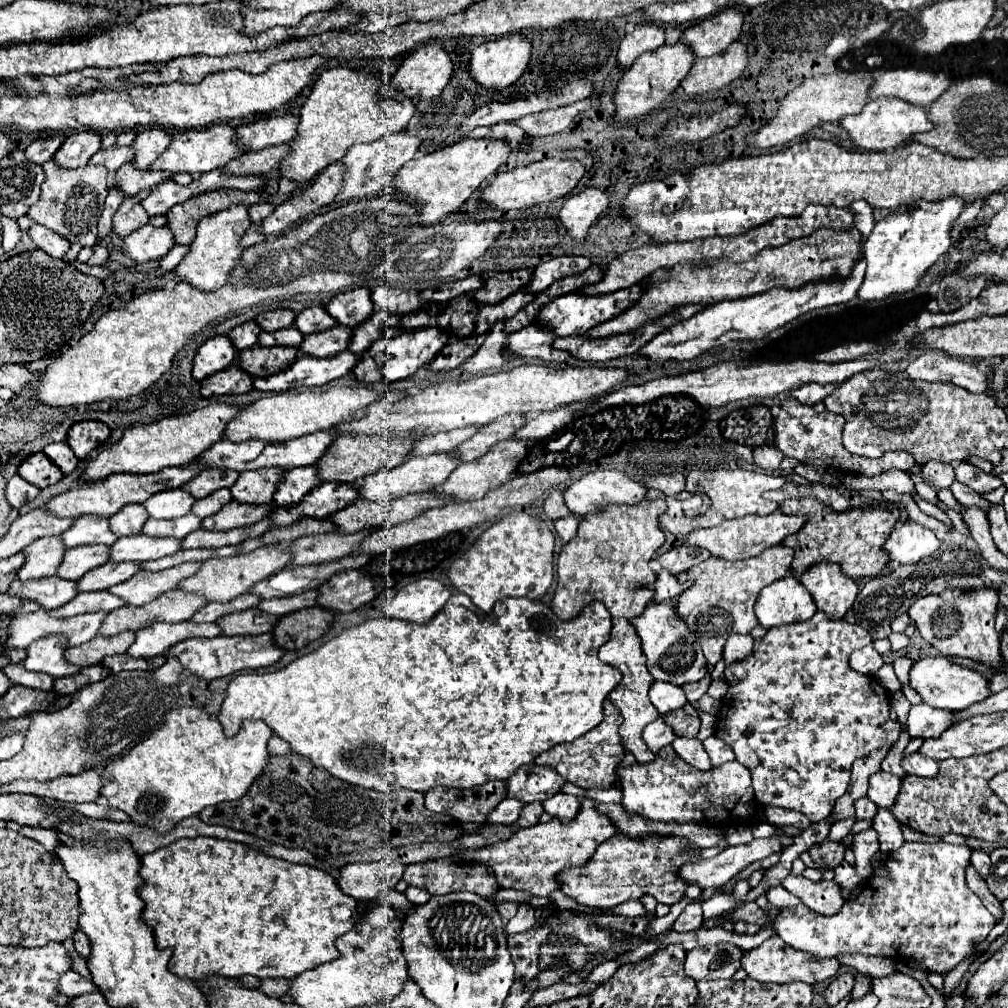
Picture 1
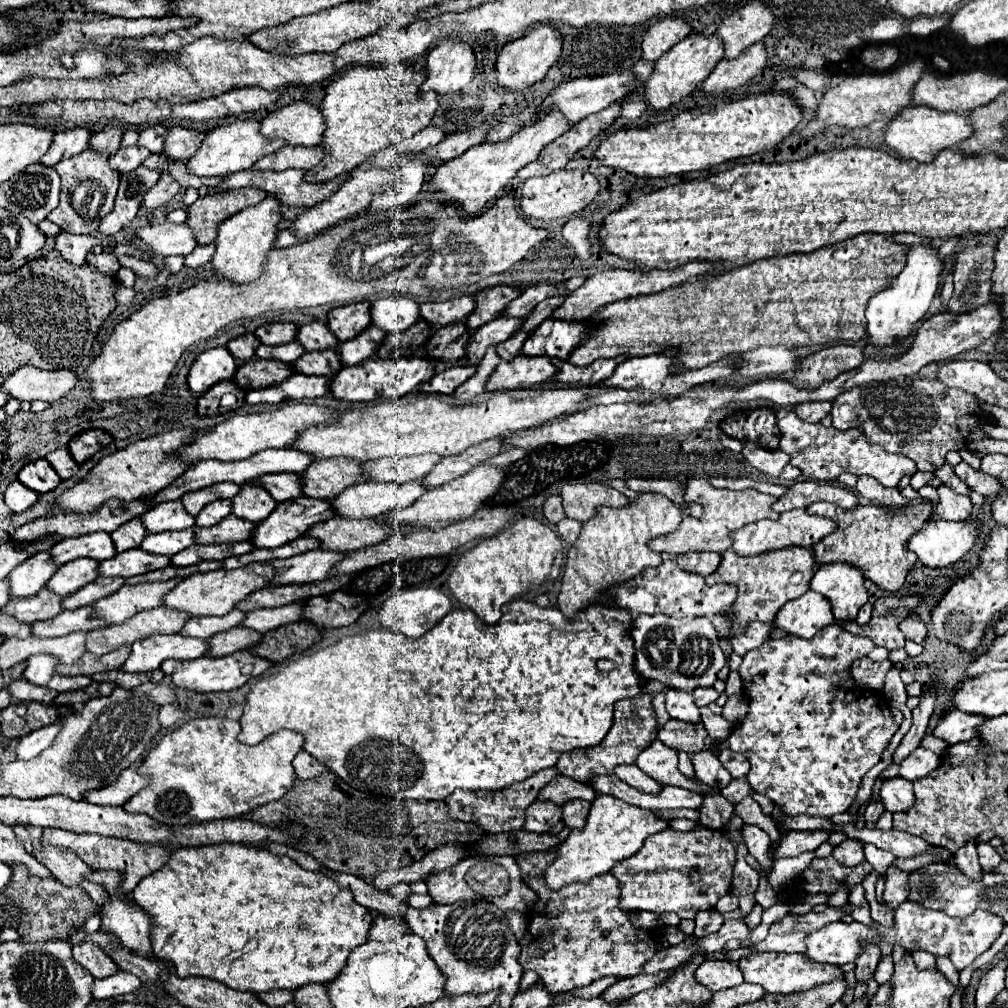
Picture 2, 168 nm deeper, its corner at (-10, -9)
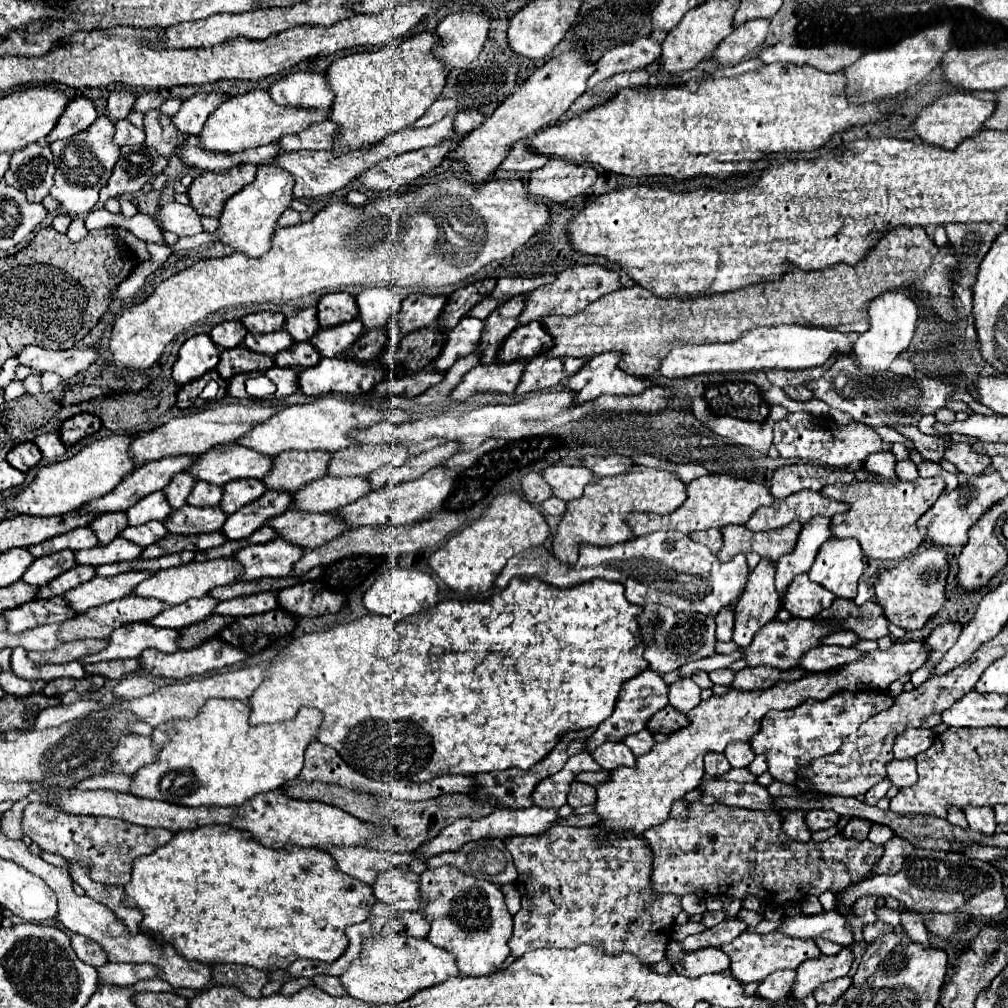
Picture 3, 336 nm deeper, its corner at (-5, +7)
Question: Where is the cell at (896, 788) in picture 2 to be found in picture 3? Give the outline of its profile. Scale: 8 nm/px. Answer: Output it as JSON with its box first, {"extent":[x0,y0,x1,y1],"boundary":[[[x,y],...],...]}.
{"extent":[887,758,917,786],"boundary":[[[907,758],[907,760],[893,760],[887,766],[887,776],[889,780],[899,786],[913,786],[917,780],[917,768],[915,768],[915,758]]]}

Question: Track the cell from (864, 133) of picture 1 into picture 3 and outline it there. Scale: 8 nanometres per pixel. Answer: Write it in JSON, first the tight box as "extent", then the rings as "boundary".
{"extent":[913,92,995,148],"boundary":[[[953,92],[949,96],[937,98],[931,106],[927,106],[919,118],[913,122],[913,130],[921,140],[941,146],[941,148],[957,148],[963,140],[979,134],[983,130],[983,122],[993,114],[995,104],[991,100],[981,100],[971,92]]]}

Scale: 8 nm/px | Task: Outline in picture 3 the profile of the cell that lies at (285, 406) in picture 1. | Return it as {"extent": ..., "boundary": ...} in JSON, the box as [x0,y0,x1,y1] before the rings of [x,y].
{"extent":[129,404,279,466],"boundary":[[[225,404],[217,408],[209,408],[191,416],[179,416],[169,420],[167,424],[149,430],[145,434],[139,434],[133,438],[129,446],[129,456],[135,462],[135,466],[143,466],[151,460],[161,460],[167,456],[193,456],[203,454],[219,444],[231,444],[237,438],[245,436],[255,424],[269,420],[279,408],[277,406],[243,406],[243,404]]]}

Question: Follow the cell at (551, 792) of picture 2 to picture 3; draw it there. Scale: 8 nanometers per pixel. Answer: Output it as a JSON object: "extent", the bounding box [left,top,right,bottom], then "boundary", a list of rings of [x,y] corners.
{"extent":[577,770,609,786],"boundary":[[[599,770],[599,772],[581,772],[577,776],[577,780],[585,782],[585,784],[591,784],[591,786],[599,786],[599,784],[609,780],[609,772],[605,772],[605,770]]]}

